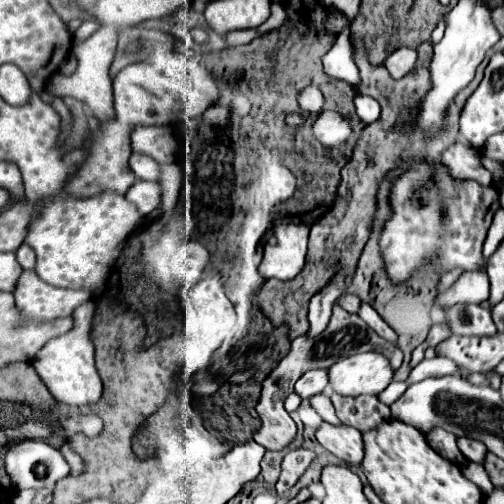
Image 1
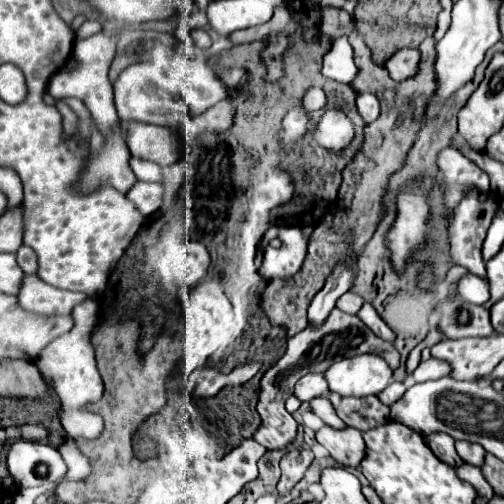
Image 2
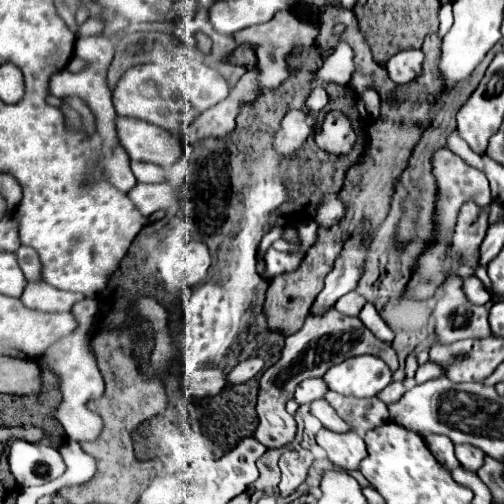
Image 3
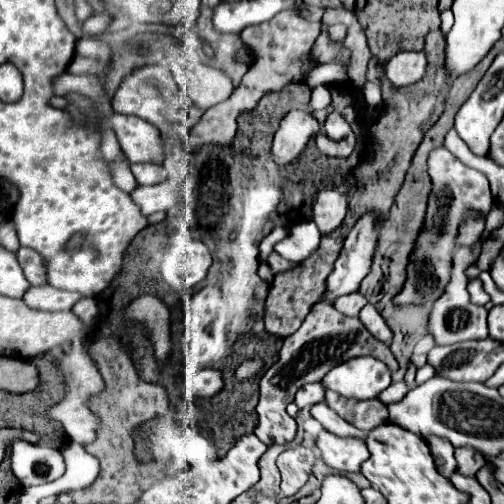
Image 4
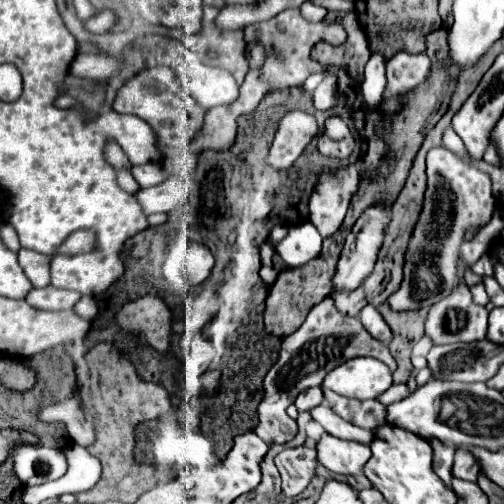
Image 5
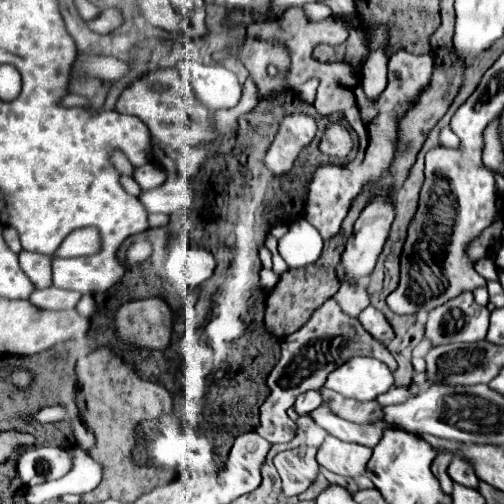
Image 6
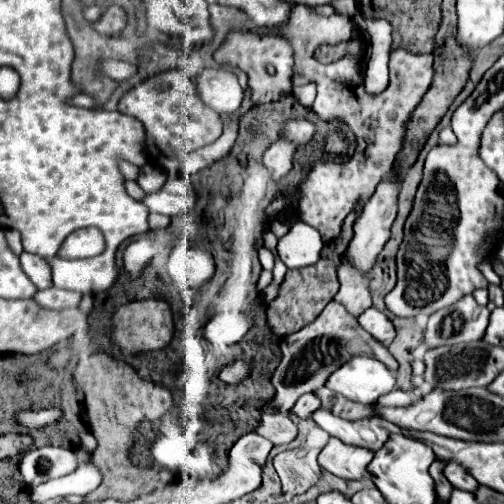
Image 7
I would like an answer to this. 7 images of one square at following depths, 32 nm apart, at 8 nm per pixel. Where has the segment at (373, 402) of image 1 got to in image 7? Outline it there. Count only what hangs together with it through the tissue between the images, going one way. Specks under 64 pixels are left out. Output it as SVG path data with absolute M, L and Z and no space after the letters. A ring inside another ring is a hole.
M324 386L320 390L316 390L316 394L320 396L324 408L328 408L330 412L334 412L336 416L340 416L344 420L356 422L356 420L378 416L376 410L374 410L376 404L360 404L360 402L356 404L356 402L352 402L352 400L348 400L348 398L340 396L340 394L332 392L332 390L328 390L328 388L324 388Z

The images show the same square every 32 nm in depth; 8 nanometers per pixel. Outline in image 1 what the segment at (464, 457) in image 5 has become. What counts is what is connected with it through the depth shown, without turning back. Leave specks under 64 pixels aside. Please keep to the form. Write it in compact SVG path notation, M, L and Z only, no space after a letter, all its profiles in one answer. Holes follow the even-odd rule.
M462 436L458 438L458 448L462 450L462 454L474 462L484 462L486 456L486 446L480 440L474 440L470 436Z

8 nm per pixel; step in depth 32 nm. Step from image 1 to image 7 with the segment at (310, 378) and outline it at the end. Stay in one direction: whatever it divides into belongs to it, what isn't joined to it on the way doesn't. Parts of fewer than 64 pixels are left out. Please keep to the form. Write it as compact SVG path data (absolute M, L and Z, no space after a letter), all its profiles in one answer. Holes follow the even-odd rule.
M308 392L308 394L298 398L298 402L292 406L292 412L300 418L308 418L318 408L320 408L320 398L316 396L316 392Z

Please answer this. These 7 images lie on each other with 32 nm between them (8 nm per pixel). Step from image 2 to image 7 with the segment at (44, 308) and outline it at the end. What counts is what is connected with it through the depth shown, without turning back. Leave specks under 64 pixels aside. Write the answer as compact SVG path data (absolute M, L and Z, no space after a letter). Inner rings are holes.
M46 288L46 290L38 290L34 294L34 302L44 306L44 308L52 308L52 310L62 310L62 308L74 308L80 302L80 294L78 292L68 292L68 290L60 290L60 288Z

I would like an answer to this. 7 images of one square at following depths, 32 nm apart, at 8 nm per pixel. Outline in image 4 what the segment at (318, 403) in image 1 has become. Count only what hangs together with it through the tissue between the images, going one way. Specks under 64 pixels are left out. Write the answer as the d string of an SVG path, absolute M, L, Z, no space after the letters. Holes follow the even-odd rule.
M324 400L320 404L314 404L310 408L310 414L328 430L328 432L334 432L338 436L360 436L364 438L364 434L360 434L360 430L356 430L354 426L350 426L346 420L342 420Z

